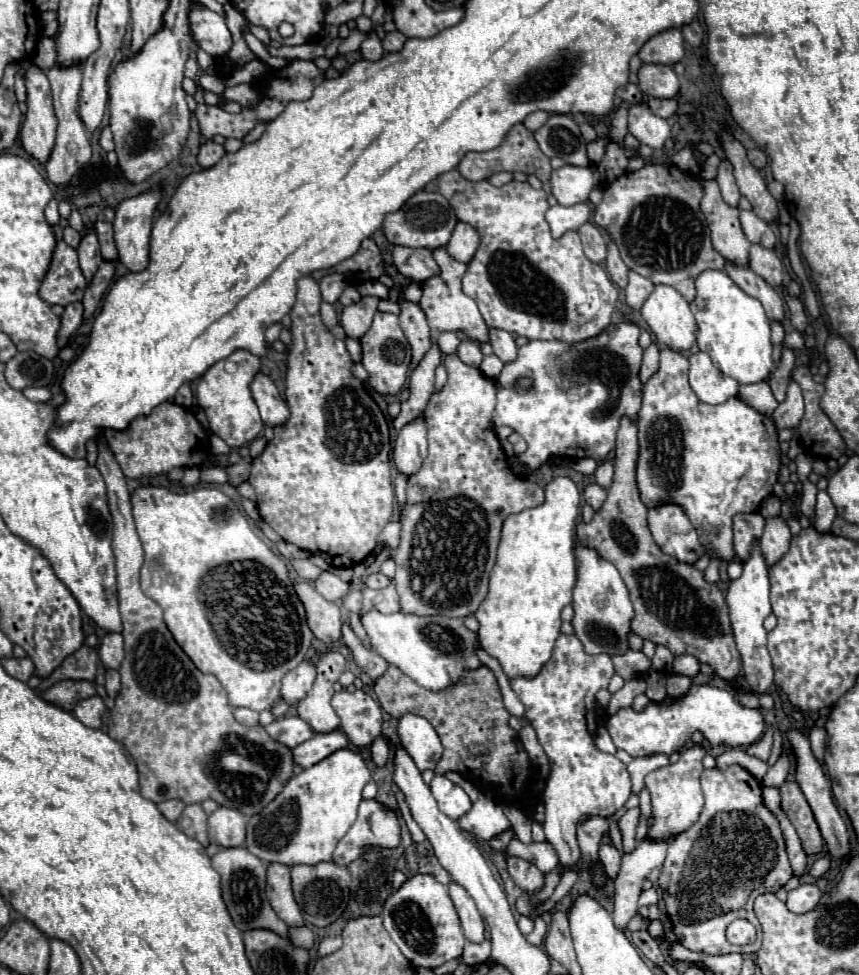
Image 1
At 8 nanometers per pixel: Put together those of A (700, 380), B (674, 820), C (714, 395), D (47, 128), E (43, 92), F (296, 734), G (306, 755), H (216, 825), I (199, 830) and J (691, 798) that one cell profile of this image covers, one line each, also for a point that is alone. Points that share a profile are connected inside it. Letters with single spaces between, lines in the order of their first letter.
A C
B J
D E
F
G
H
I

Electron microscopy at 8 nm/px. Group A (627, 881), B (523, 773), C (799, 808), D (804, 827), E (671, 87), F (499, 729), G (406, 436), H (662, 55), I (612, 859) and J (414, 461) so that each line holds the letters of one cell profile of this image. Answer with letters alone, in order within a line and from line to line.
A
B F
C D
E
G J
H
I

